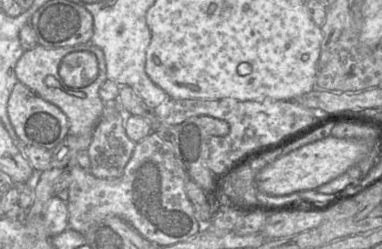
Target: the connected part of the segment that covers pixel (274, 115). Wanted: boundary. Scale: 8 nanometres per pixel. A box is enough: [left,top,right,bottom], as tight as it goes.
[155,98,313,173]

